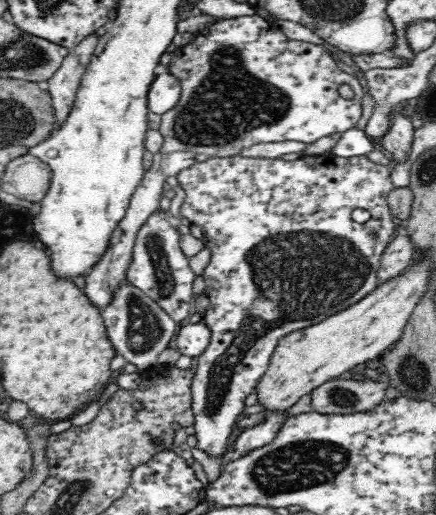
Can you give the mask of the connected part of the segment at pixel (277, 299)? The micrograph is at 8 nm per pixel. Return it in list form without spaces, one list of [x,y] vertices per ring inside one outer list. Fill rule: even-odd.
[[[332,151],[317,156],[302,155],[293,161],[285,161],[280,158],[246,157],[240,153],[232,158],[218,157],[202,160],[200,163],[187,167],[175,175],[177,185],[185,193],[180,214],[188,219],[191,224],[203,228],[204,239],[202,241],[211,253],[210,261],[202,275],[206,284],[204,293],[210,299],[210,305],[205,314],[202,315],[202,320],[211,329],[211,341],[208,348],[194,360],[195,374],[191,385],[193,415],[195,416],[192,432],[197,439],[197,448],[204,451],[208,456],[221,460],[231,450],[230,435],[232,435],[232,427],[241,418],[244,409],[247,407],[244,403],[246,397],[256,390],[258,382],[266,373],[274,349],[281,337],[288,335],[291,331],[320,323],[323,319],[328,319],[331,315],[336,315],[339,311],[344,311],[347,307],[353,306],[377,289],[377,274],[381,259],[386,247],[392,242],[392,235],[397,231],[386,201],[387,195],[395,188],[391,180],[391,170],[390,167],[387,168],[370,161],[367,155],[344,158],[338,157]],[[358,208],[366,209],[372,214],[367,223],[356,223],[352,220],[352,212]]]

